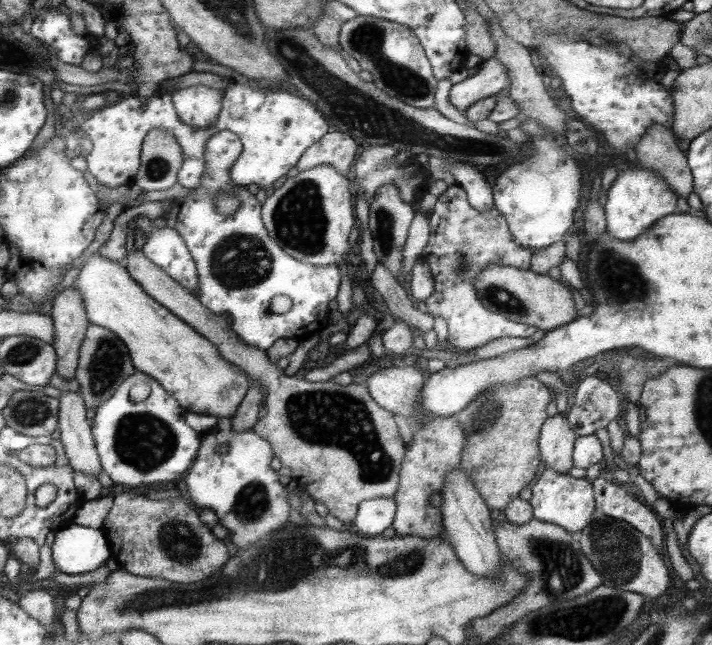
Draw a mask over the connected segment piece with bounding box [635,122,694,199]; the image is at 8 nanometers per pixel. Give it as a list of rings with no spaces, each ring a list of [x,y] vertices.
[[[655,122],[635,150],[638,165],[653,168],[658,174],[664,175],[678,197],[688,199],[694,192],[693,173],[677,143],[678,140],[670,129]]]

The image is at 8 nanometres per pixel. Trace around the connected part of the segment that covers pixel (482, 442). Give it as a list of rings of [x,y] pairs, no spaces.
[[[528,376],[515,384],[498,384],[483,390],[456,416],[467,436],[461,469],[468,471],[490,509],[503,511],[534,480],[540,466],[541,429],[548,420],[546,406],[550,400],[550,390],[535,376]]]

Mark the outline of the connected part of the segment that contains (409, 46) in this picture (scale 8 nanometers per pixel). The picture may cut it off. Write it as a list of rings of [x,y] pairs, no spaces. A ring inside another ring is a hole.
[[[358,14],[341,26],[340,37],[342,50],[354,60],[358,60],[361,70],[372,74],[376,88],[414,108],[435,107],[434,94],[438,80],[421,42],[407,26],[375,16]]]

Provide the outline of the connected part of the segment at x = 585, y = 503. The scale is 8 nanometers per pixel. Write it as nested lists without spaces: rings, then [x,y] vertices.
[[[548,468],[544,469],[531,490],[532,497],[529,502],[533,505],[533,518],[565,527],[567,531],[577,536],[585,526],[590,524],[597,511],[593,483],[588,482],[585,477],[564,476],[553,468]]]

